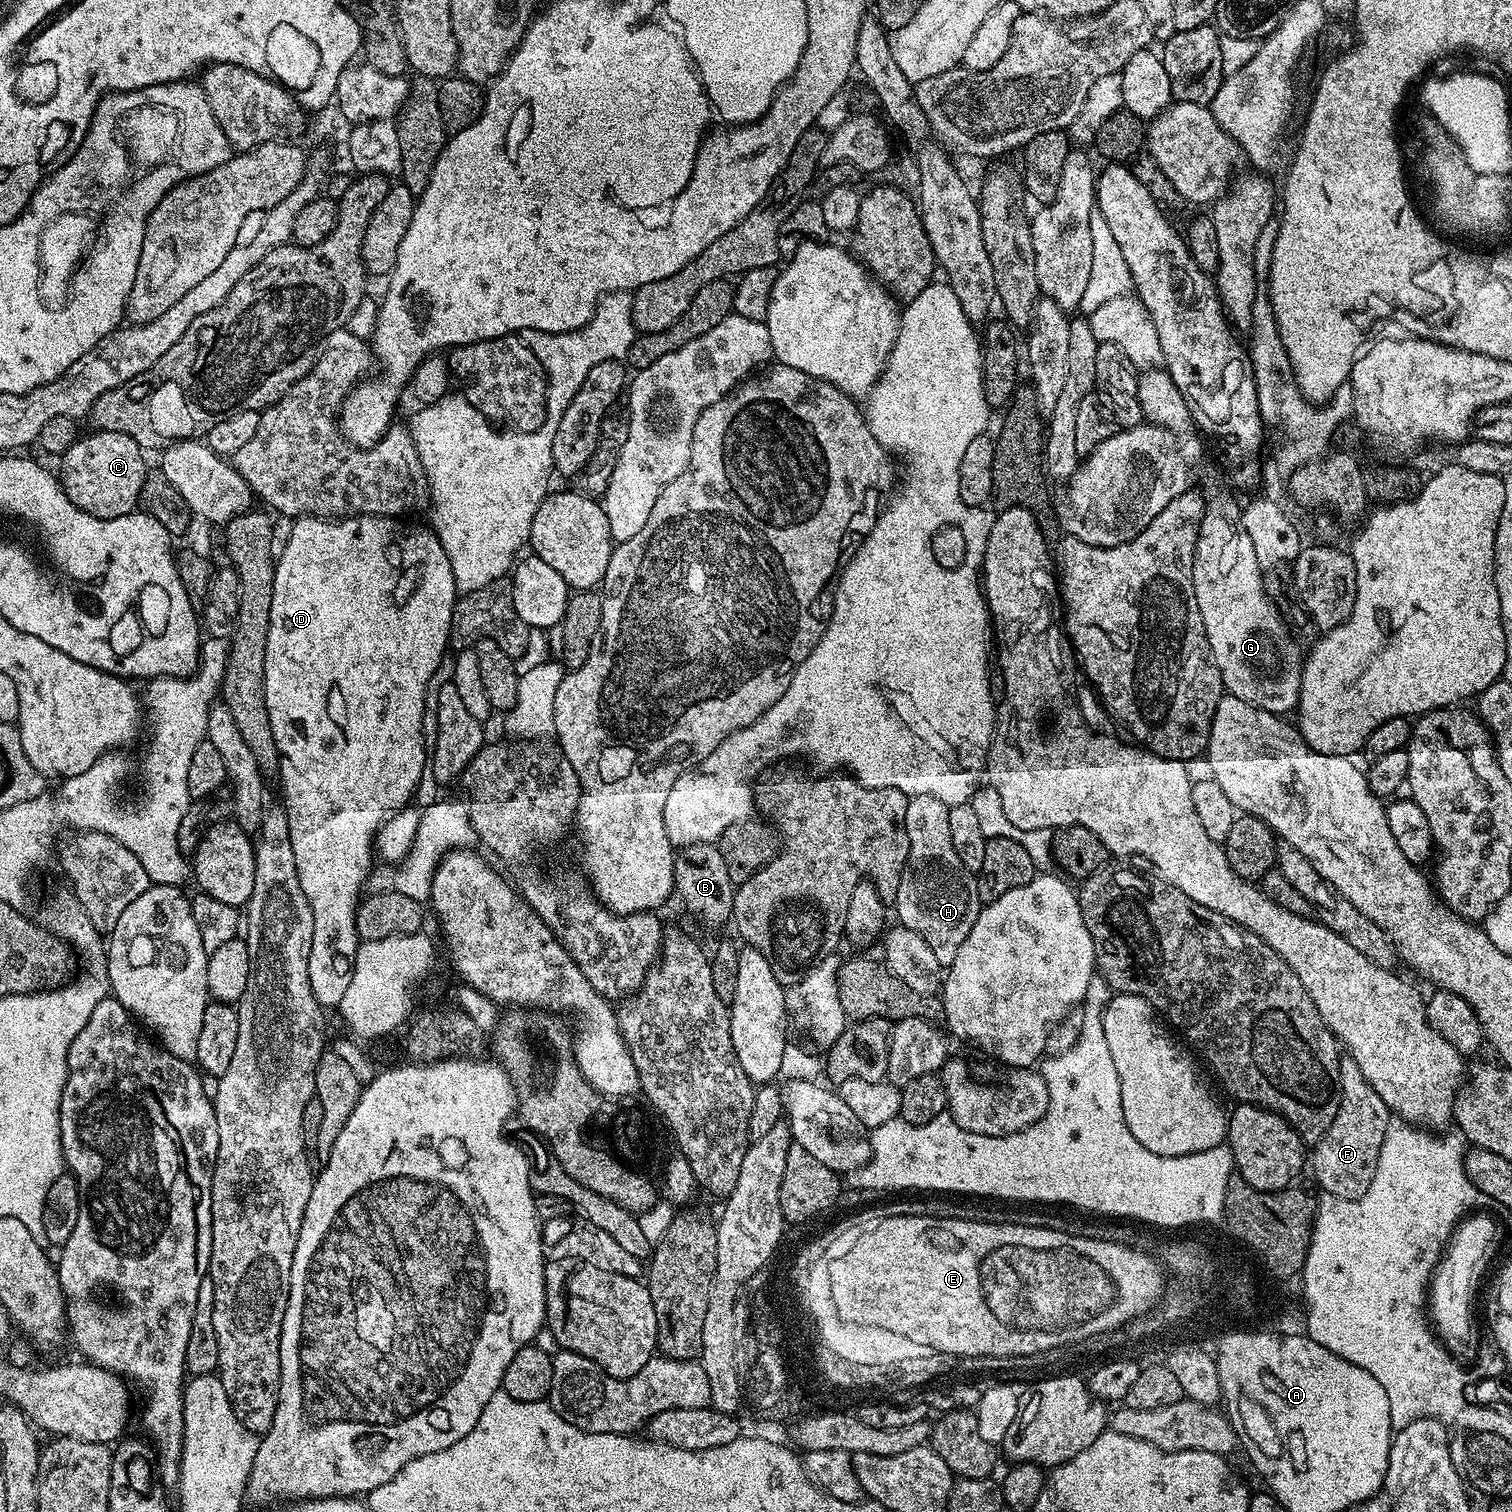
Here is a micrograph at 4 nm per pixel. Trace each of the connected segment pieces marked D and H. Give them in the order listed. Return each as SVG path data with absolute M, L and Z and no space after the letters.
M301 516L295 521L296 524L288 532L288 541L284 544L284 549L279 549L278 555L275 557L274 563L274 582L272 583L272 597L270 598L270 626L266 634L266 714L270 714L270 730L274 730L274 742L278 746L278 754L280 755L280 770L278 773L278 781L284 787L284 801L282 807L284 813L288 816L288 825L290 826L290 846L294 846L294 866L298 866L298 882L302 886L302 894L306 894L306 902L310 902L310 910L314 914L314 938L310 946L310 962L308 969L310 970L310 986L316 995L316 1001L321 1006L339 1006L342 1002L342 994L346 994L346 986L350 986L350 978L354 974L354 966L356 965L356 952L361 946L360 935L356 929L356 910L362 903L362 893L365 891L364 884L367 882L367 876L371 874L374 867L374 841L376 834L384 821L388 819L392 813L409 807L410 799L416 792L416 787L420 784L420 779L426 776L426 765L429 763L430 756L426 751L426 745L422 738L422 722L424 721L424 697L429 695L430 685L432 684L432 676L438 669L442 661L445 659L444 651L449 651L450 637L452 634L452 611L458 599L456 583L454 582L454 570L450 570L450 558L446 558L439 551L433 550L424 556L425 564L420 564L416 568L416 540L432 540L434 533L431 527L424 526L419 528L416 524L404 524L403 519L393 518L391 516L345 516L343 518L325 518L323 516Z
M918 794L911 797L906 806L906 838L910 838L910 854L906 866L902 870L902 878L898 882L898 894L894 898L896 916L899 927L909 928L930 946L934 958L942 966L954 962L954 954L958 954L958 946L966 942L966 934L970 934L974 922L978 922L981 910L978 898L978 886L973 873L962 866L962 858L954 850L954 841L950 838L950 806L930 794Z

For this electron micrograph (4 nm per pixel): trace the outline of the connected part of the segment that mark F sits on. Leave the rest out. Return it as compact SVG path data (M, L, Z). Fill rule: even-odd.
M1347 1054L1340 1057L1338 1091L1338 1114L1334 1122L1330 1122L1324 1137L1311 1149L1310 1168L1312 1164L1312 1172L1327 1195L1356 1200L1366 1194L1374 1178L1382 1150L1382 1138L1386 1138L1390 1123L1390 1109L1386 1102L1382 1102L1382 1098L1378 1098L1378 1094L1374 1094L1374 1088L1366 1082L1366 1078L1362 1078L1362 1072Z

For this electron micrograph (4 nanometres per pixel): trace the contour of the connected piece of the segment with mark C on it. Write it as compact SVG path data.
M99 430L89 433L89 436L81 435L59 457L58 479L64 493L78 510L86 510L94 518L109 520L137 511L142 486L150 475L150 469L144 465L145 449L130 434Z

